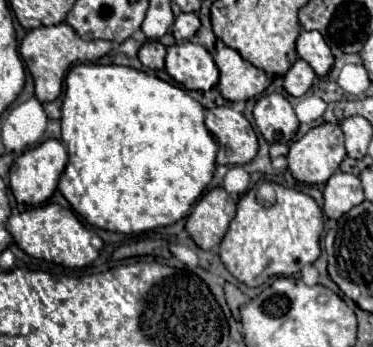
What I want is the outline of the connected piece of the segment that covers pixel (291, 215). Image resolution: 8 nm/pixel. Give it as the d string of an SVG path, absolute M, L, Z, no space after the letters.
M273 184L277 202L269 208L255 202L257 186L237 202L237 214L219 244L219 258L225 268L247 286L261 286L271 276L293 276L303 266L313 264L321 254L319 241L324 231L323 212L317 202L293 188Z

